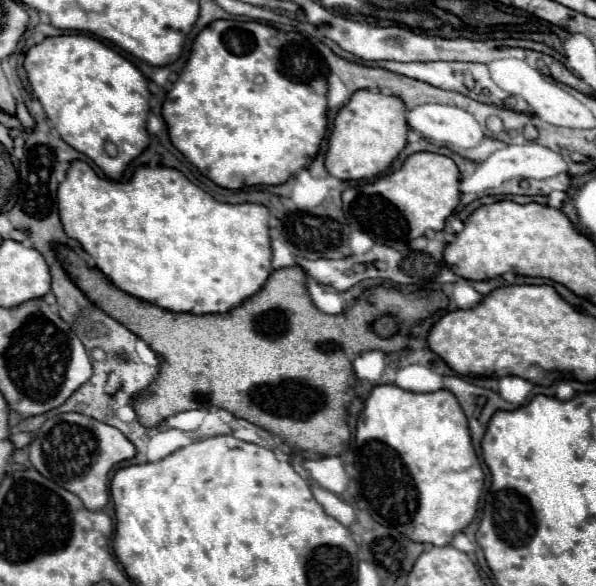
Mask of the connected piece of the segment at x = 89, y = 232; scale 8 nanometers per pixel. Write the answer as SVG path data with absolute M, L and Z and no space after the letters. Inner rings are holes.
M81 160L71 162L71 168L67 172L67 178L57 188L57 202L59 202L59 216L63 222L63 228L69 238L79 240L81 246L89 256L99 260L99 270L123 292L141 298L145 302L151 302L159 308L165 308L169 312L189 312L189 314L219 314L229 312L231 308L239 306L249 296L257 294L265 280L269 278L273 266L271 266L271 238L269 238L269 210L263 204L223 204L217 202L213 196L203 192L199 186L195 186L187 176L183 176L179 170L165 166L139 166L131 180L127 182L113 182L107 178L97 176L97 172Z

